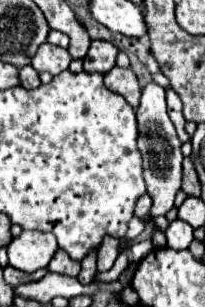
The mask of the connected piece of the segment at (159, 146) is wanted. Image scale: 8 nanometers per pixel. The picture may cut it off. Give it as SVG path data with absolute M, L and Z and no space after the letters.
M148 82L142 88L142 104L136 108L136 120L138 120L138 130L140 130L140 138L138 138L138 150L142 154L142 166L144 166L144 182L146 182L146 192L152 198L152 208L148 218L132 218L126 236L120 240L120 252L128 250L130 242L144 230L144 226L165 215L173 206L176 194L180 190L180 182L182 182L182 150L180 150L180 140L176 136L174 124L168 114L166 114L166 90L162 86L158 86L156 82Z

